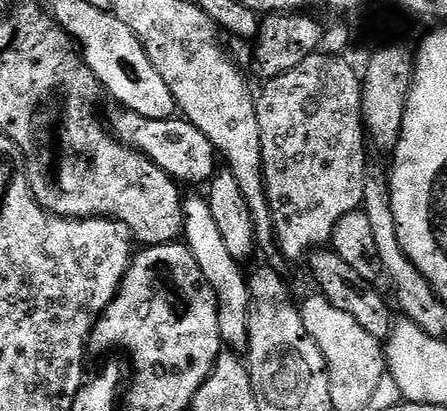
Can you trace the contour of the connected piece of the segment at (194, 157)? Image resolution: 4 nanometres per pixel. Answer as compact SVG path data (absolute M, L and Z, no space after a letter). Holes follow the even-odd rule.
M118 111L109 121L109 129L116 141L131 149L138 149L150 161L157 163L176 182L187 185L199 185L210 182L217 172L217 154L213 143L193 123L178 116L169 119L145 119L136 113ZM184 181L184 182L183 182Z

